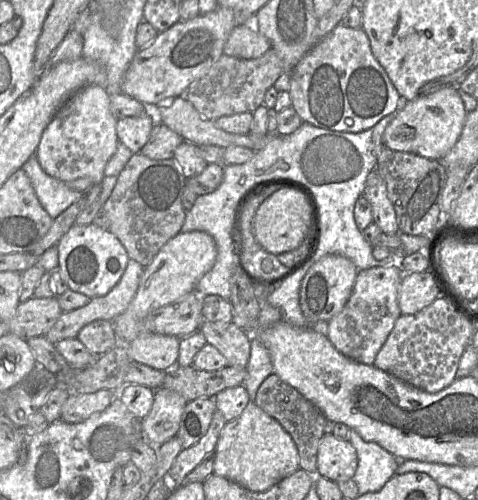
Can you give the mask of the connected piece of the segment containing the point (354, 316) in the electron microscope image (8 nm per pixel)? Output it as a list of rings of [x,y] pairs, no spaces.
[[[399,264],[359,270],[349,300],[341,312],[328,321],[328,338],[340,353],[357,362],[373,365],[396,320],[402,315],[398,293],[403,275]]]

